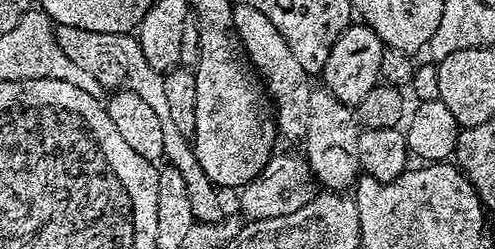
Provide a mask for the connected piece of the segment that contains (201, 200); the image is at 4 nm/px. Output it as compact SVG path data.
M58 25L55 31L55 40L61 46L62 53L85 73L96 78L98 84L105 90L135 93L137 98L144 100L144 103L148 103L152 107L152 111L160 119L164 159L171 166L177 168L181 172L181 176L185 178L194 219L200 223L219 223L224 219L225 212L223 212L219 196L221 194L199 167L188 137L181 135L177 124L173 121L169 100L164 90L164 75L153 70L146 61L138 37L130 33L89 31L81 30L80 27Z

